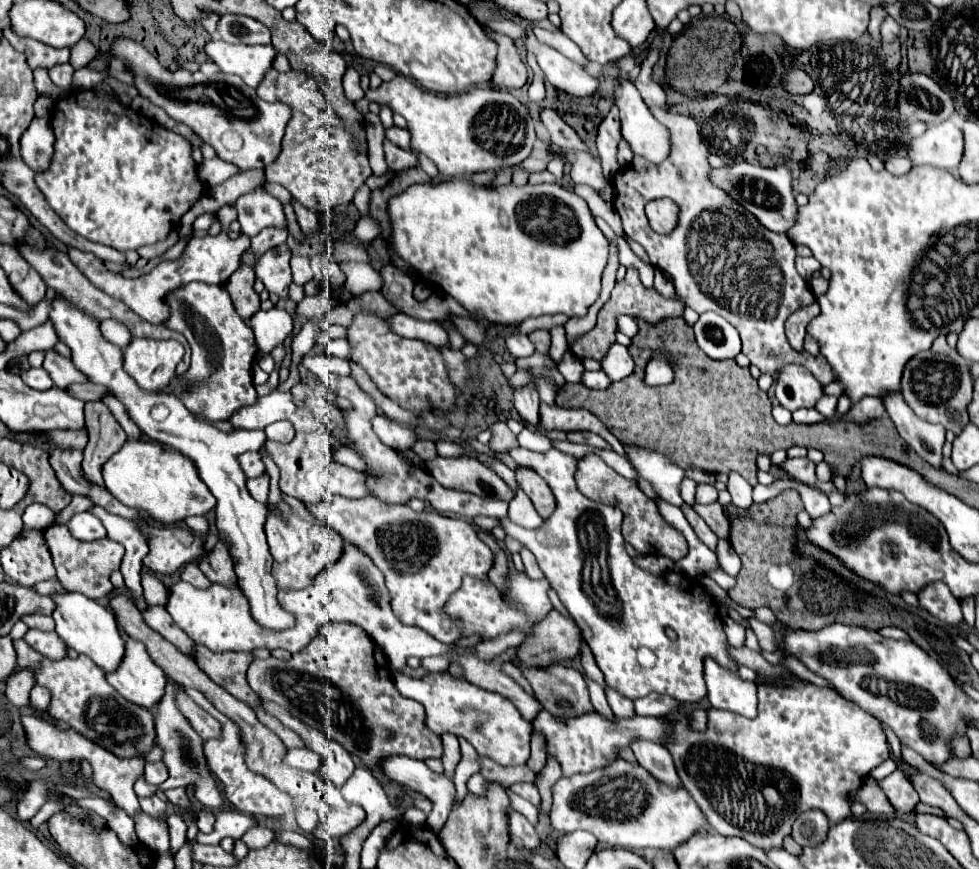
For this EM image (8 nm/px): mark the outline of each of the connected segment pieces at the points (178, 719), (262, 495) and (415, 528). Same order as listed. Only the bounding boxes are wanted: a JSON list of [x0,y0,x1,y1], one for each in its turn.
[[134,679,225,813],[247,473,269,503],[307,495,493,643]]

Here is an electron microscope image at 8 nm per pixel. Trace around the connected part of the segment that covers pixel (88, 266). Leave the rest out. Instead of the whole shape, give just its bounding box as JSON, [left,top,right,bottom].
[69,231,249,325]

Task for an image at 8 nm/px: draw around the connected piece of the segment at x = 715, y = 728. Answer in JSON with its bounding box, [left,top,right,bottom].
[667,681,891,849]

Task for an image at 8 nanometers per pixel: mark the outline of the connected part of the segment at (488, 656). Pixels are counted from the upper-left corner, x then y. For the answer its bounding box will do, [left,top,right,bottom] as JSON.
[473,631,525,661]

